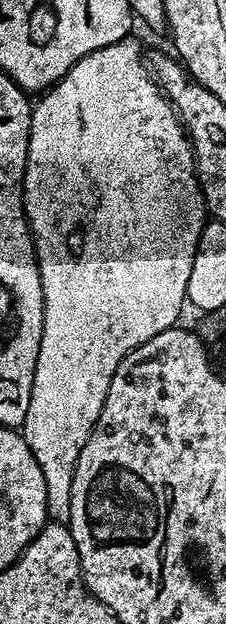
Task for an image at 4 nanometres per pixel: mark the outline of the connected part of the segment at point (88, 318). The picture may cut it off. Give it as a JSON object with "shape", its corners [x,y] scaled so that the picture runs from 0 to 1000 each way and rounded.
{"shape":[[[558,63],[416,85],[389,85],[367,95],[350,95],[350,101],[314,107],[296,122],[252,131],[181,159],[181,163],[146,168],[102,314],[111,353],[128,357],[199,474],[199,522],[173,556],[173,575],[155,588],[155,607],[137,620],[137,646],[119,646],[102,699],[137,716],[190,755],[190,768],[208,774],[212,833],[288,838],[314,825],[314,774],[332,761],[350,723],[403,697],[438,671],[438,659],[456,659],[456,646],[473,639],[473,627],[491,620],[504,595],[597,556],[650,550],[650,543],[686,543],[686,537],[721,530],[770,526],[788,519],[783,506],[796,505],[801,494],[823,494],[827,447],[845,447],[845,421],[863,421],[863,402],[881,389],[881,377],[916,353],[916,337],[854,263],[854,236],[836,231],[836,221],[819,218],[819,204],[801,199],[761,162],[735,159],[730,151],[677,128],[646,99],[642,104],[624,99],[624,79],[588,63]]]}

